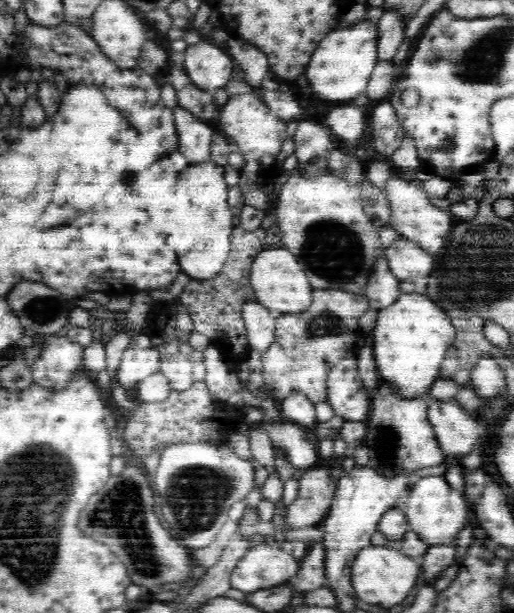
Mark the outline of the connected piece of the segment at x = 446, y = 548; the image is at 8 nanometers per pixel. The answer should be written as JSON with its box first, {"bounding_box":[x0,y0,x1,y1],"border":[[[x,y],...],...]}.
{"bounding_box":[419,541,456,586],"border":[[[456,541],[428,545],[427,552],[419,560],[423,569],[424,584],[433,586],[436,575],[455,563]]]}

